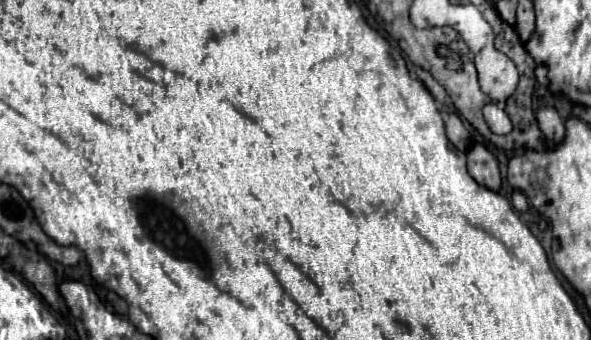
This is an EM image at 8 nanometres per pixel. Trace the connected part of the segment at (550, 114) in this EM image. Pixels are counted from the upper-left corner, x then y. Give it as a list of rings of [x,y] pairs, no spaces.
[[[543,107],[537,113],[539,129],[545,133],[545,137],[553,143],[559,145],[565,139],[565,121],[559,117],[559,113],[551,107]]]

